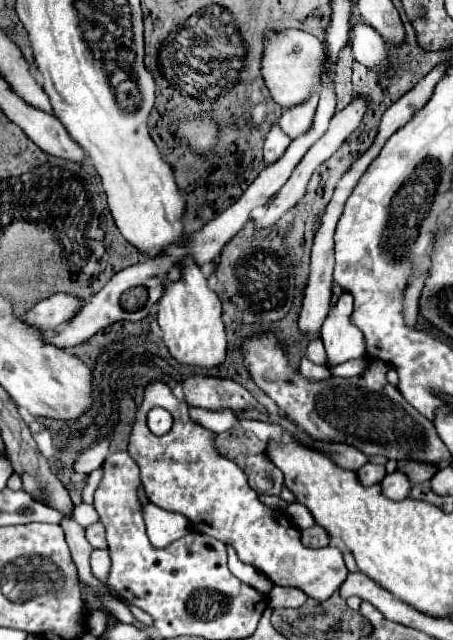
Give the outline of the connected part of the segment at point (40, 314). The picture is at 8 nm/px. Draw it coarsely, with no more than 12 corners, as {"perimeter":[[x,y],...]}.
{"perimeter":[[56,293],[36,303],[22,321],[54,331],[80,309],[80,301]]}

